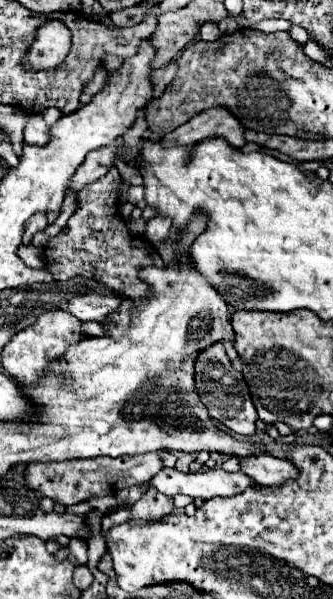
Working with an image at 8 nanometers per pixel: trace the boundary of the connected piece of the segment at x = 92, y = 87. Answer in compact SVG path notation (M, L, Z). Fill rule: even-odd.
M98 68L98 72L94 74L94 78L92 78L92 80L90 80L90 82L84 86L84 94L92 96L92 94L96 94L98 90L102 90L106 76L108 76L108 72L106 72L104 68Z

